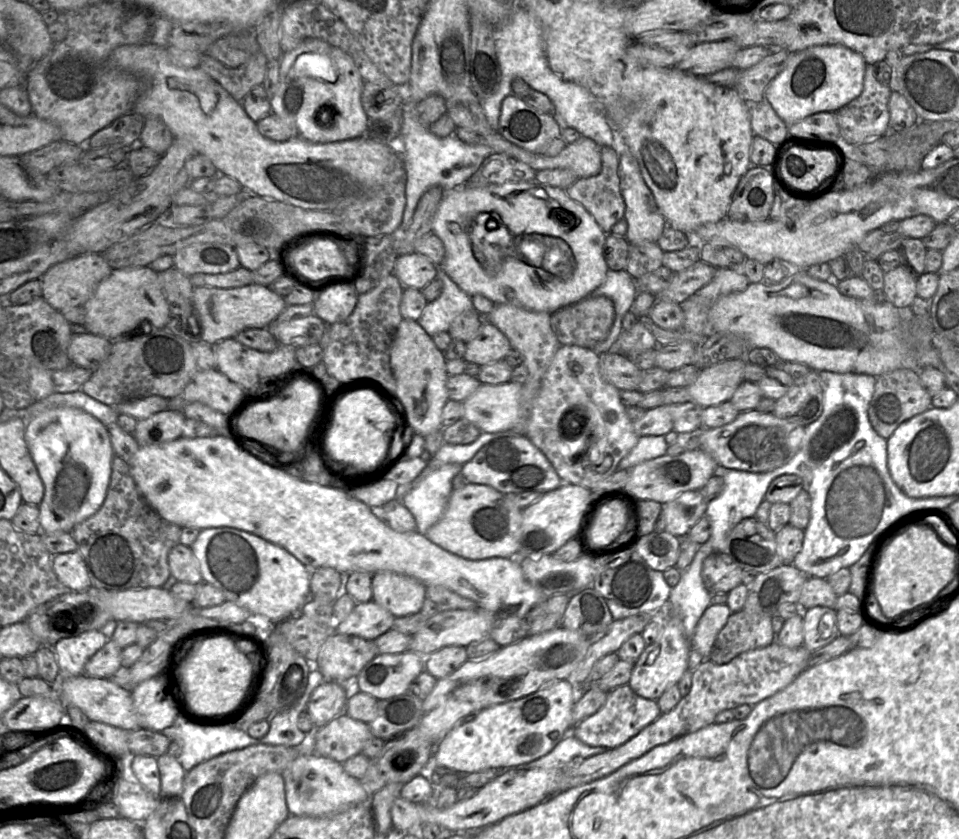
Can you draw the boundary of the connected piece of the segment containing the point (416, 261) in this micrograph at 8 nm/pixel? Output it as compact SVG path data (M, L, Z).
M413 252L397 257L394 274L405 288L422 290L437 278L438 269L429 258Z

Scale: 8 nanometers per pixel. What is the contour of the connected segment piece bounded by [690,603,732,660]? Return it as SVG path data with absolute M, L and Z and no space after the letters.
M726 603L710 605L698 621L690 645L704 660L709 659L716 637L731 614Z

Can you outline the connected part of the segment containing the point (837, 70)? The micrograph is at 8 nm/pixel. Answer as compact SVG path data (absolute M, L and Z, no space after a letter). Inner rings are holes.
M841 45L809 47L791 53L786 67L766 88L764 99L787 126L818 112L836 112L862 93L866 65L860 54Z

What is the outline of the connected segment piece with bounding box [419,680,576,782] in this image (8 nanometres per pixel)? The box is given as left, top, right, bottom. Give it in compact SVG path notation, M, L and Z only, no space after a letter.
M567 680L553 681L535 693L517 700L496 704L461 719L437 745L433 755L419 775L430 782L435 764L472 773L489 768L503 768L527 764L548 754L567 734L572 733L572 712L576 702L576 690Z

